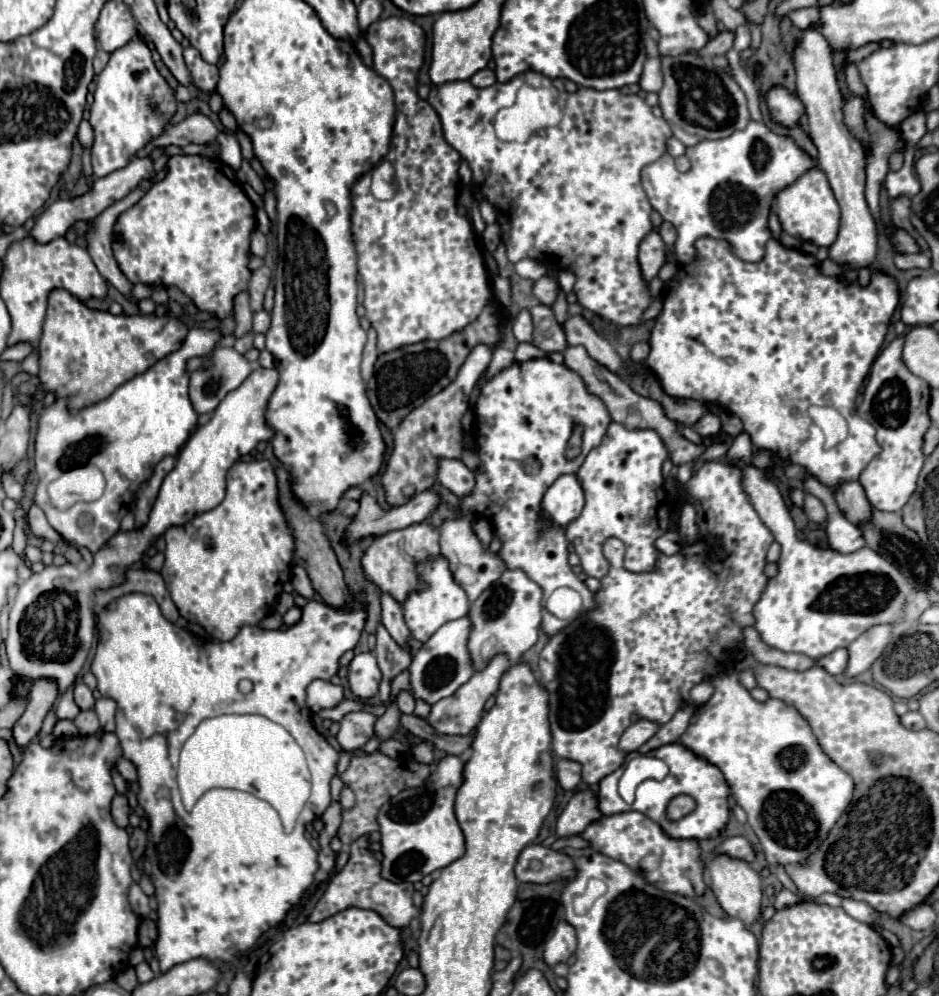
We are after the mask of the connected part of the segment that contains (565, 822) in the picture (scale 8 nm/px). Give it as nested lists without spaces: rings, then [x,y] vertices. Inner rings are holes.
[[[576,792],[558,818],[556,834],[558,834],[558,838],[578,836],[584,832],[584,828],[590,822],[594,822],[598,818],[600,818],[600,812],[596,808],[594,794],[592,792]]]

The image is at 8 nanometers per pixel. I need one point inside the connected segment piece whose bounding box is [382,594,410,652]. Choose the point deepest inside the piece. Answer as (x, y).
(392, 619)

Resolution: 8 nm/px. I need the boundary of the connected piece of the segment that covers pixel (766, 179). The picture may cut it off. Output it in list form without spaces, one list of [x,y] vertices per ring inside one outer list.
[[[750,122],[744,130],[738,130],[736,134],[722,138],[722,140],[704,140],[696,146],[686,150],[686,156],[690,152],[690,170],[678,172],[674,166],[674,158],[670,154],[660,156],[656,162],[648,164],[642,170],[642,186],[644,192],[652,204],[652,208],[662,216],[662,220],[670,222],[676,232],[676,244],[674,252],[680,264],[686,264],[694,260],[694,236],[710,236],[716,240],[726,240],[732,248],[732,252],[744,260],[744,262],[758,262],[764,256],[764,244],[768,242],[770,228],[768,228],[768,212],[770,202],[784,186],[792,184],[808,166],[814,166],[814,160],[800,150],[790,136],[778,136],[774,134],[764,122]]]

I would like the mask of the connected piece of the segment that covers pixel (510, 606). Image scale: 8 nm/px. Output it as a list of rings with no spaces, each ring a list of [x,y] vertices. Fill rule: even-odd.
[[[506,570],[488,590],[480,594],[476,602],[472,602],[468,618],[472,622],[468,652],[474,672],[484,670],[486,664],[498,654],[506,654],[506,658],[518,662],[520,656],[538,640],[542,622],[542,590],[524,570]]]

